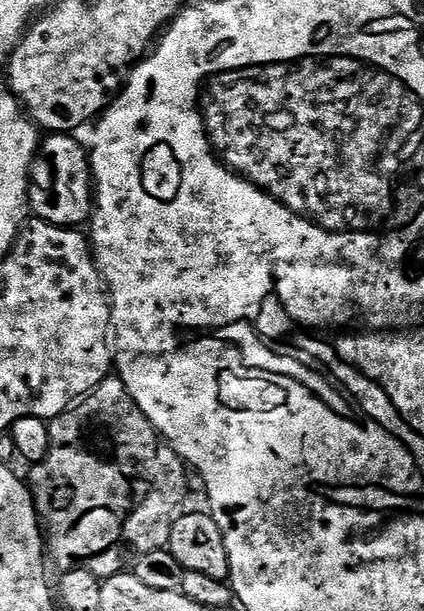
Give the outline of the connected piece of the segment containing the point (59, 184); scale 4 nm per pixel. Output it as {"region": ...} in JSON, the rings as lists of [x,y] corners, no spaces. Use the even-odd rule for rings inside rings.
{"region":[[[52,133],[41,142],[36,160],[32,162],[32,173],[28,176],[28,206],[35,218],[53,223],[59,227],[79,228],[79,223],[87,224],[94,210],[94,184],[92,182],[92,161],[90,151],[76,140],[72,133]]]}

